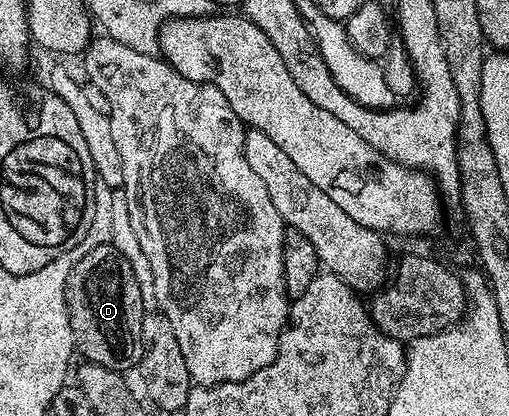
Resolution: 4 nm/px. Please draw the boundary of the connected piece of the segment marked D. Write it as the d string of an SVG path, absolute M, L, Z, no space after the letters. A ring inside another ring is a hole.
M112 244L87 252L71 272L65 289L73 344L86 363L118 372L140 367L143 356L141 321L147 304L141 295L139 280L131 272L131 264Z

